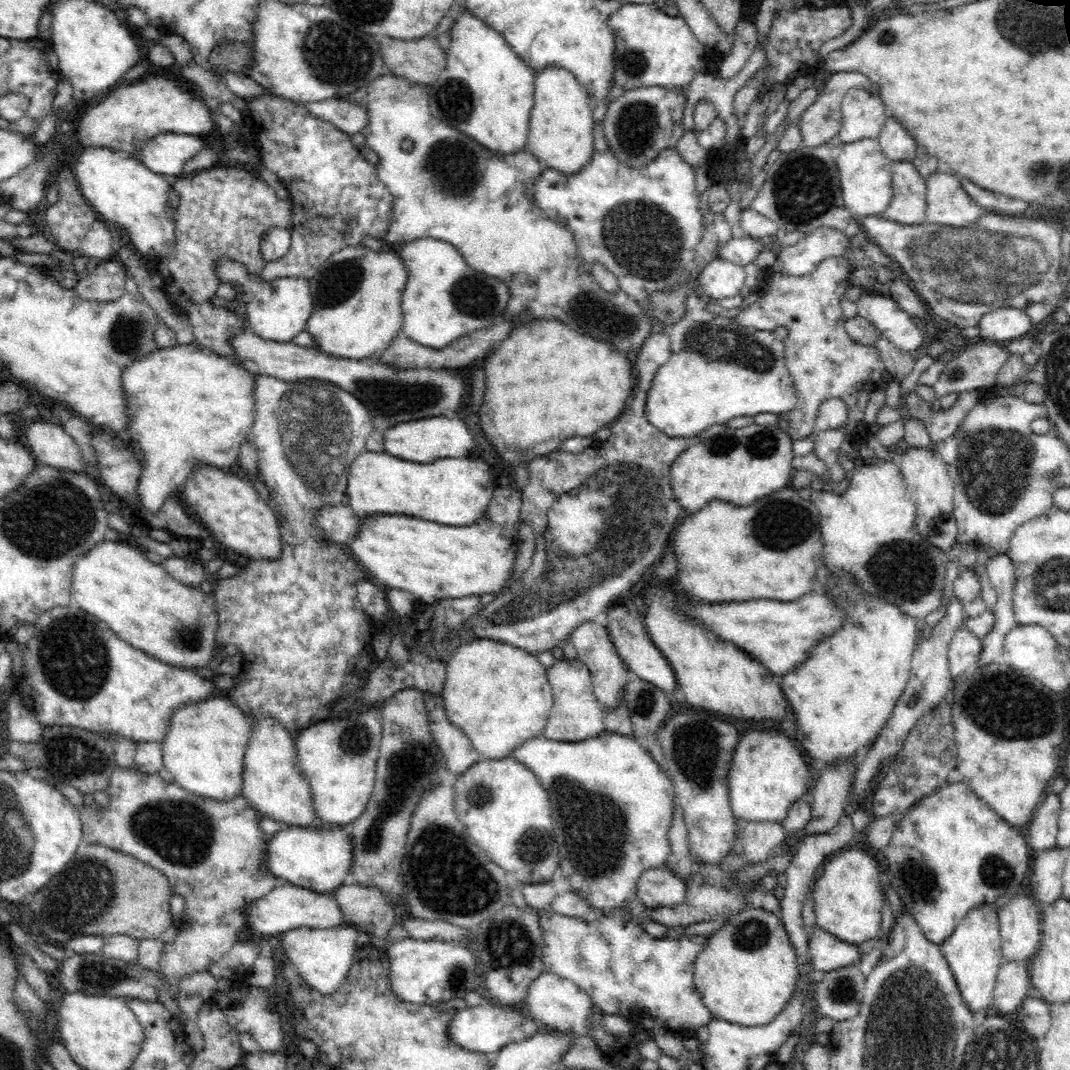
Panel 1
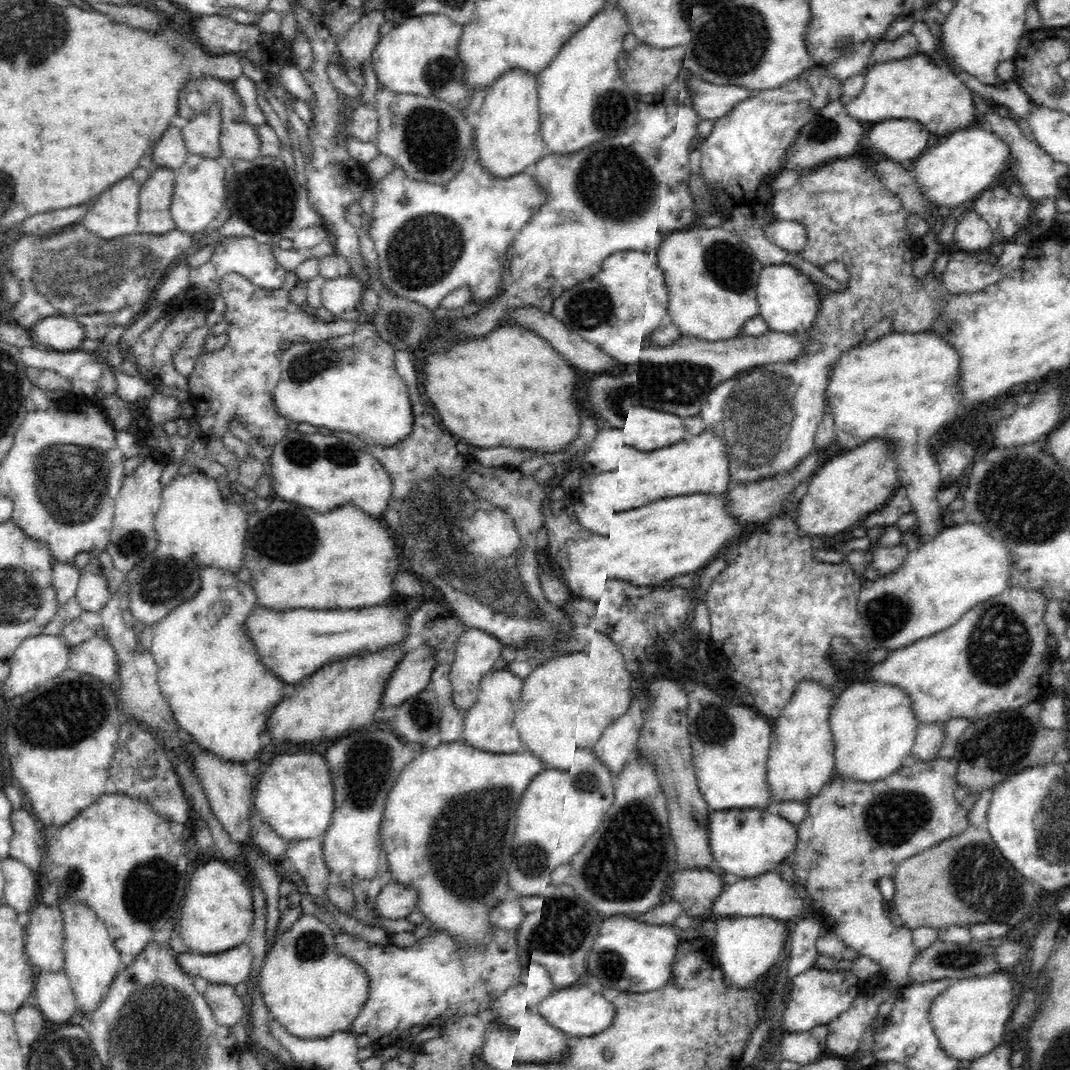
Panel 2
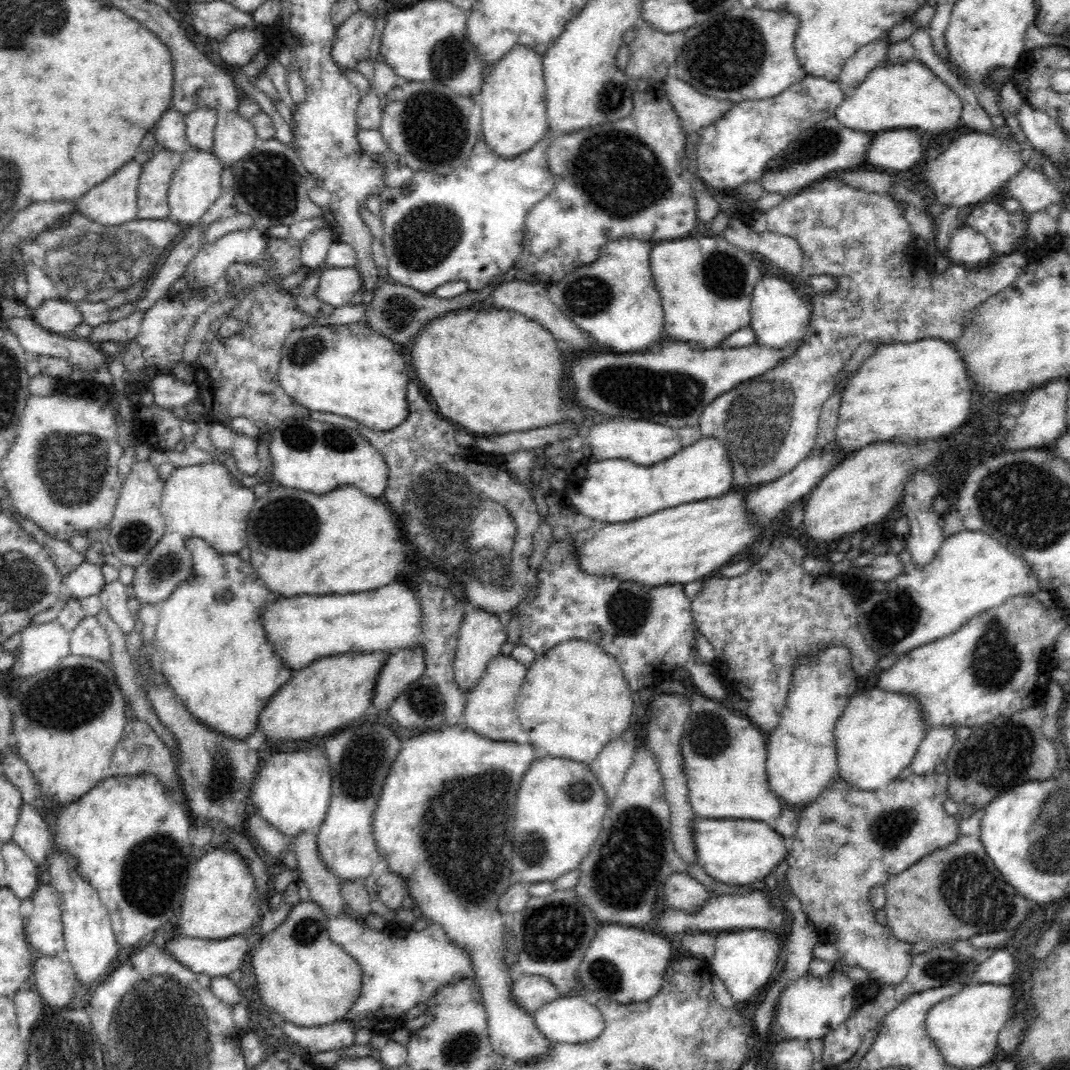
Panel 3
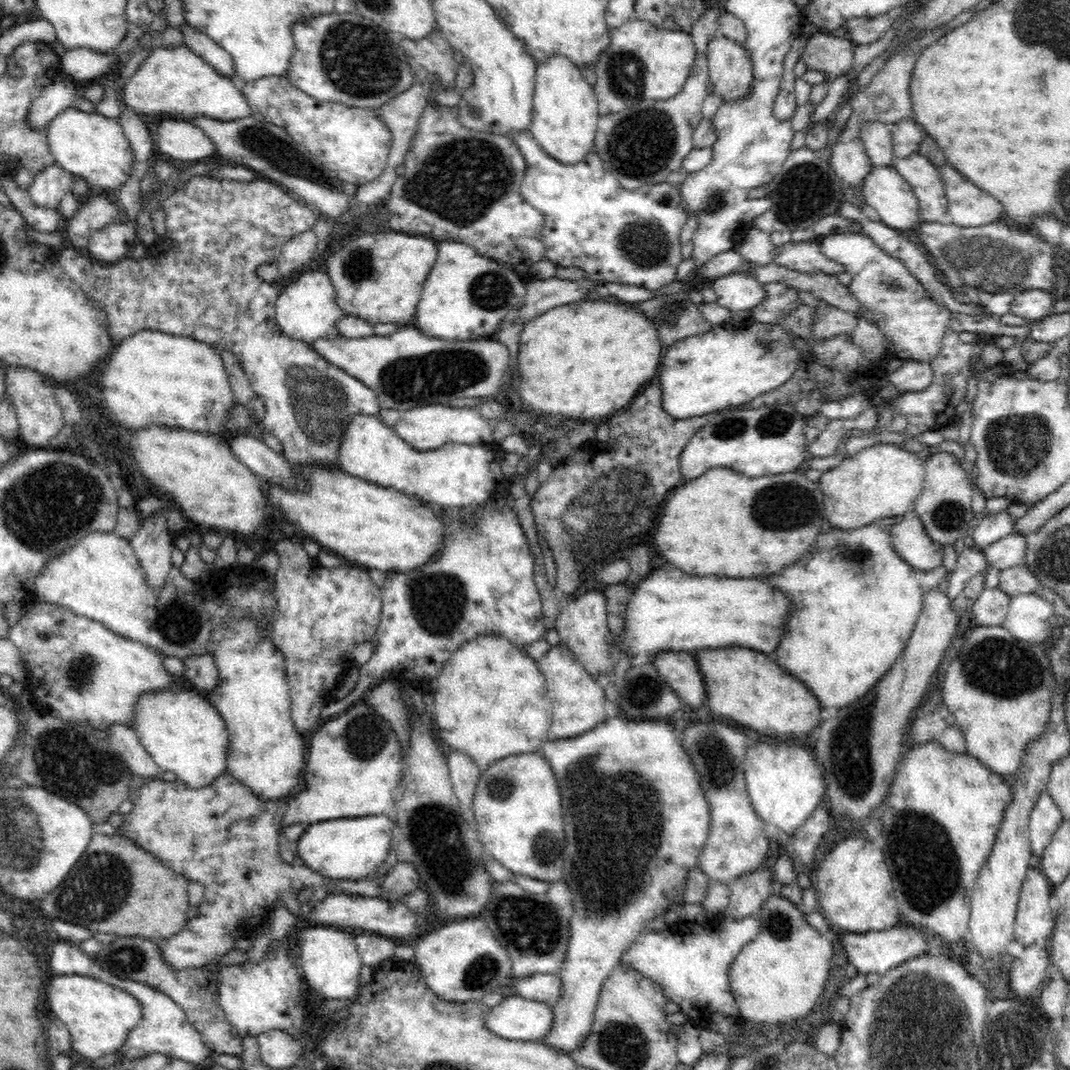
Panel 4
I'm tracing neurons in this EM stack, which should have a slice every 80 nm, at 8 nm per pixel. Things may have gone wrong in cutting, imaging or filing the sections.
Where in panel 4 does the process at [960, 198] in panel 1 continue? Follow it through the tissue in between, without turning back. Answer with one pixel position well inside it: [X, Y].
[969, 207]

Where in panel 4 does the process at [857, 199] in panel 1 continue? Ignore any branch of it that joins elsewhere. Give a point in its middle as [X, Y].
[886, 191]

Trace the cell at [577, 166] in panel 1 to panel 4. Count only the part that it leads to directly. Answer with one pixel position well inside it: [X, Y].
[564, 107]

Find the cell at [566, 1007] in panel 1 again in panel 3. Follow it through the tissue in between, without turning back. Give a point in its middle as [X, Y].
[531, 992]

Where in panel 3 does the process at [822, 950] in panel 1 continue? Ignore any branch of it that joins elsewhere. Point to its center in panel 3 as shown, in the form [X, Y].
[216, 958]

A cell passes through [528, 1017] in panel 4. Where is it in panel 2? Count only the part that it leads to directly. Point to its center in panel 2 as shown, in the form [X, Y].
[576, 1010]

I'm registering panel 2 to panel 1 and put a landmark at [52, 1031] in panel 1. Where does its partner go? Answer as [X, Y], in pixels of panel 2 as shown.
[1019, 1019]

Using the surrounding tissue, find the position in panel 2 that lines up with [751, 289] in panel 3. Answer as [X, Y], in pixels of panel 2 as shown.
[753, 277]

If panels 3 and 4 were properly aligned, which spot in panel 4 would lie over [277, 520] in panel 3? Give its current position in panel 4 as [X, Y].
[792, 504]

